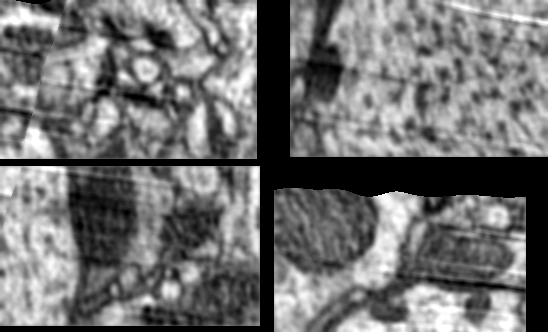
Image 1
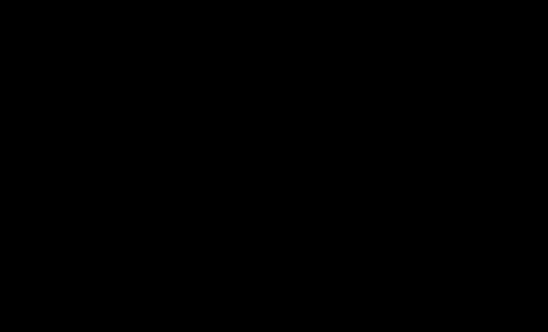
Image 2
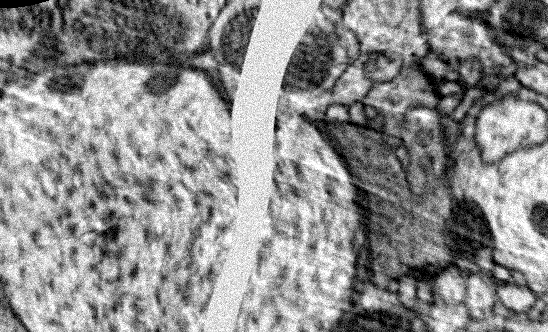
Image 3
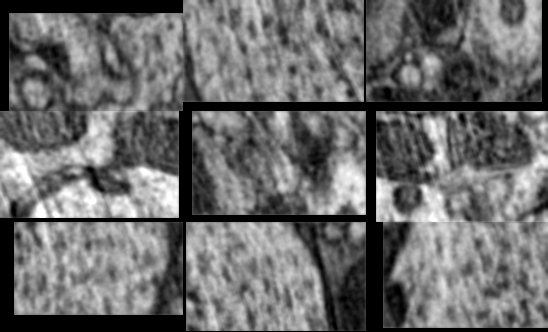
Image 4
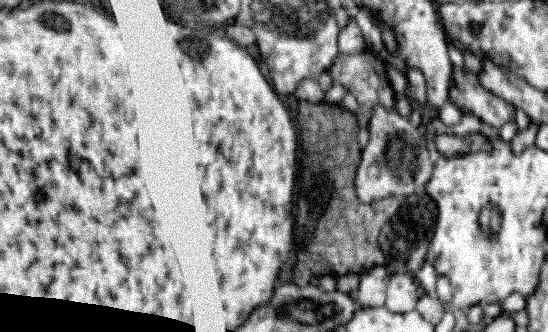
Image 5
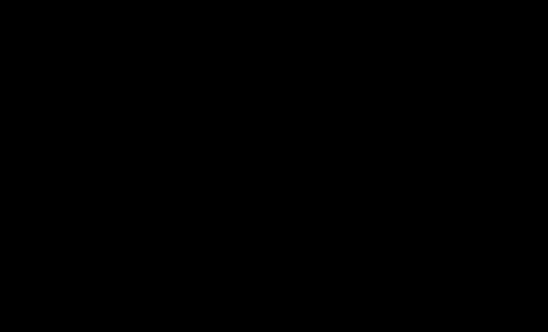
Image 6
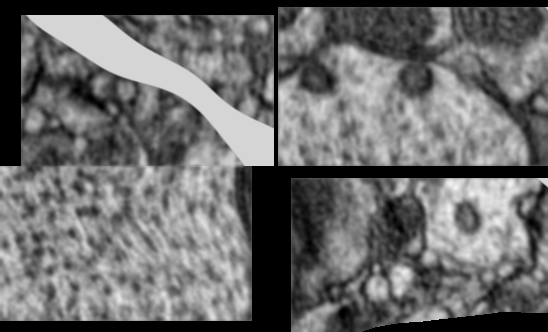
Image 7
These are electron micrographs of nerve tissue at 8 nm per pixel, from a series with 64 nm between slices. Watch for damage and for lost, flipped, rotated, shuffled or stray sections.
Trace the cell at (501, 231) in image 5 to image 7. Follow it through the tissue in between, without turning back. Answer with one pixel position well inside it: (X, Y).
(470, 198)

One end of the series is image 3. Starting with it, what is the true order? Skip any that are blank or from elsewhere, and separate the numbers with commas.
3, 5, 7, 4, 1

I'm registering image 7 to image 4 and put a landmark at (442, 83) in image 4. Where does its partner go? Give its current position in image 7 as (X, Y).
(412, 286)

